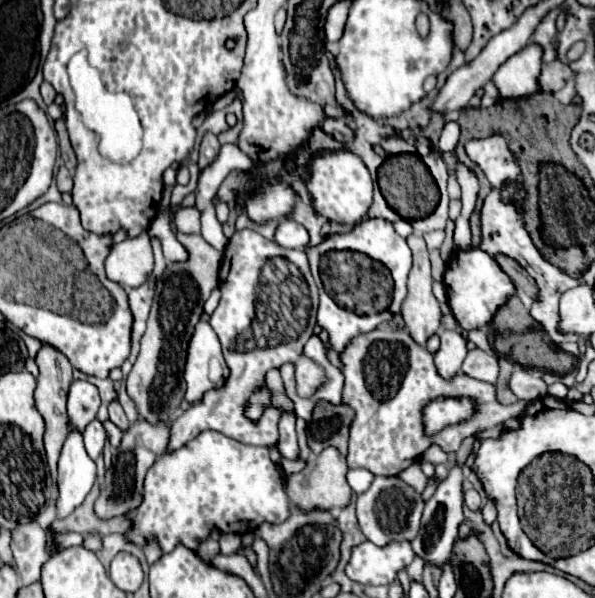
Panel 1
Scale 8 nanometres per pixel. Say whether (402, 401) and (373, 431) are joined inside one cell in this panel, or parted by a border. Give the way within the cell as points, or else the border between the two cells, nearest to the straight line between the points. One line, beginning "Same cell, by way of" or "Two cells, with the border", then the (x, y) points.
Same cell, by way of (393, 419)

